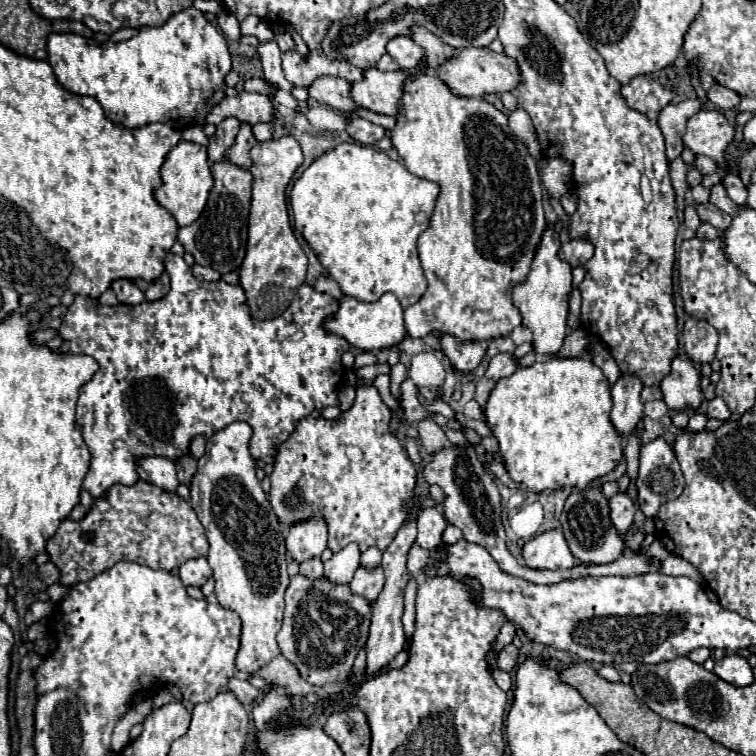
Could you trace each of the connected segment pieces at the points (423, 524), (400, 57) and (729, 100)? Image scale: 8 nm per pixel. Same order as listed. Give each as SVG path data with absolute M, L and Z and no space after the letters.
M428 507L420 511L418 517L418 539L416 543L428 551L434 551L442 543L442 531L446 527L446 519L440 509Z
M396 37L386 45L388 55L400 65L400 69L414 69L424 59L424 49L410 37Z
M714 85L710 91L708 91L708 99L722 111L730 111L730 109L738 109L738 103L740 103L740 95L726 89L726 87L720 87L720 85Z

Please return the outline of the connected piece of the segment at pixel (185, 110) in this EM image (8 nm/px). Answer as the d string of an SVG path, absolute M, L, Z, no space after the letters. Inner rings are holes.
M194 7L172 15L164 27L140 27L132 39L122 43L98 43L74 33L52 33L48 37L48 63L52 65L56 79L64 89L74 95L94 97L110 121L128 129L146 127L148 123L166 123L176 131L184 131L190 125L206 125L210 111L226 97L224 77L232 69L224 35L206 21L202 11Z

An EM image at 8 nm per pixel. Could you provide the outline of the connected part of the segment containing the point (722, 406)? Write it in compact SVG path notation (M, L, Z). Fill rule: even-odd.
M714 397L712 401L708 401L706 417L710 417L710 419L720 419L720 421L728 421L728 419L730 419L730 409L728 409L728 405L724 403L724 399Z

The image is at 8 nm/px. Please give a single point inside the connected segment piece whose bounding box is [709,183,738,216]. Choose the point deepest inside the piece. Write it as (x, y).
(718, 197)

